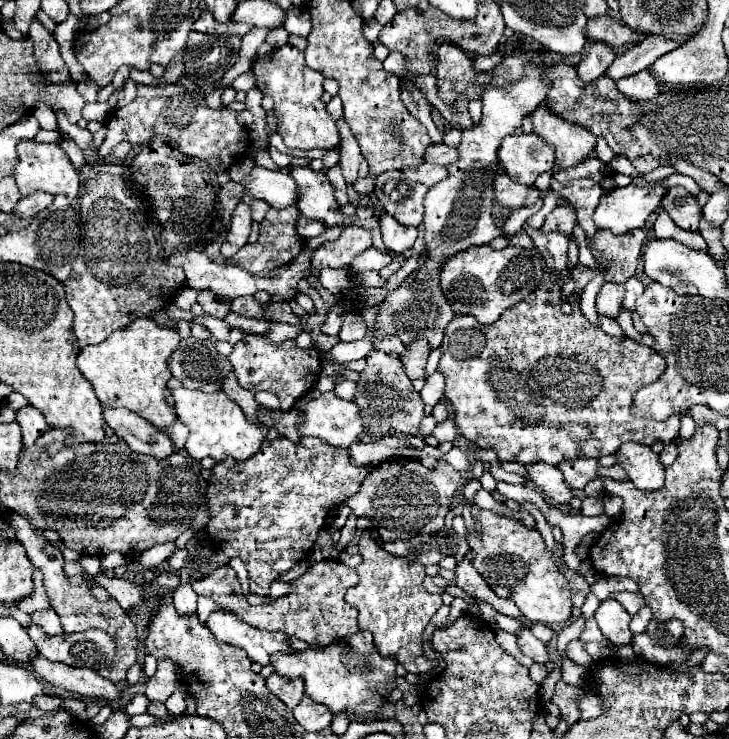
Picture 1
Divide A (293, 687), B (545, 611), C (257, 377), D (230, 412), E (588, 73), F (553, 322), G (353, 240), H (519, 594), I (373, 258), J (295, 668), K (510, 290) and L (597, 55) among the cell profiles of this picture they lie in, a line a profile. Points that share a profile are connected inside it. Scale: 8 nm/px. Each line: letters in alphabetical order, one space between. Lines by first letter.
A
B H
C
D
E L
F
G
I
J
K

